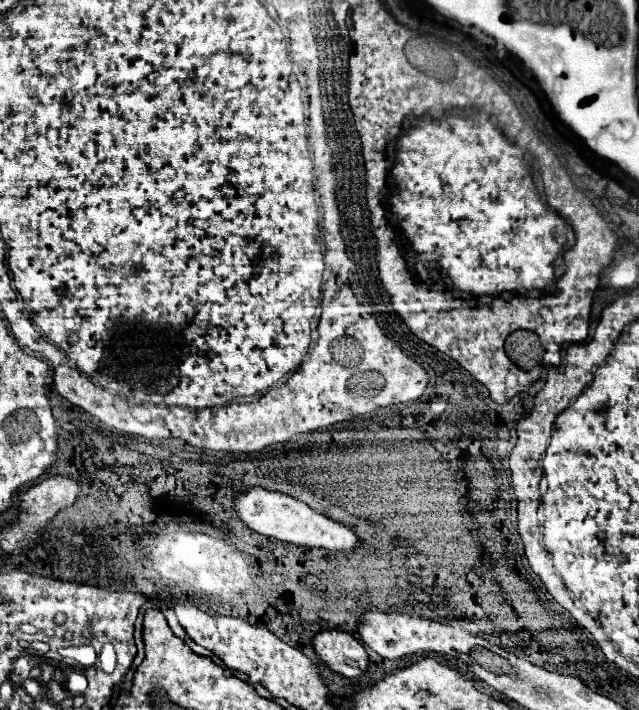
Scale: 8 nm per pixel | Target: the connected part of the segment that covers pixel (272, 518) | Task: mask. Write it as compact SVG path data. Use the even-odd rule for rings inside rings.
M250 488L242 494L236 494L232 504L234 504L234 512L238 514L238 518L250 530L254 530L258 534L264 534L264 536L270 536L270 538L276 538L276 540L282 540L282 542L292 542L292 544L298 544L298 546L326 548L330 552L354 550L354 546L358 546L358 538L350 528L314 512L304 502L294 500L294 498L290 498L282 492L272 492L272 490L266 490L266 488Z

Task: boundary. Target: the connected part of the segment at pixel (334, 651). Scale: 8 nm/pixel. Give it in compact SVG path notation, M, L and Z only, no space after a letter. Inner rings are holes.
M322 630L312 638L312 648L320 660L334 672L356 678L368 666L368 654L364 646L348 632Z

